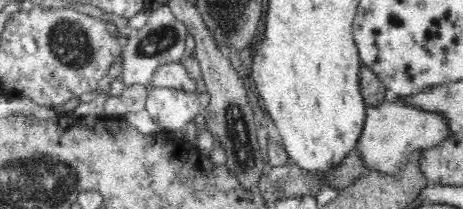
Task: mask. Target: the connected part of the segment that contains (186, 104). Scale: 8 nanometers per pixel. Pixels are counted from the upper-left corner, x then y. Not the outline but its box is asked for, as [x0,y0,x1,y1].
[145,87,204,132]

